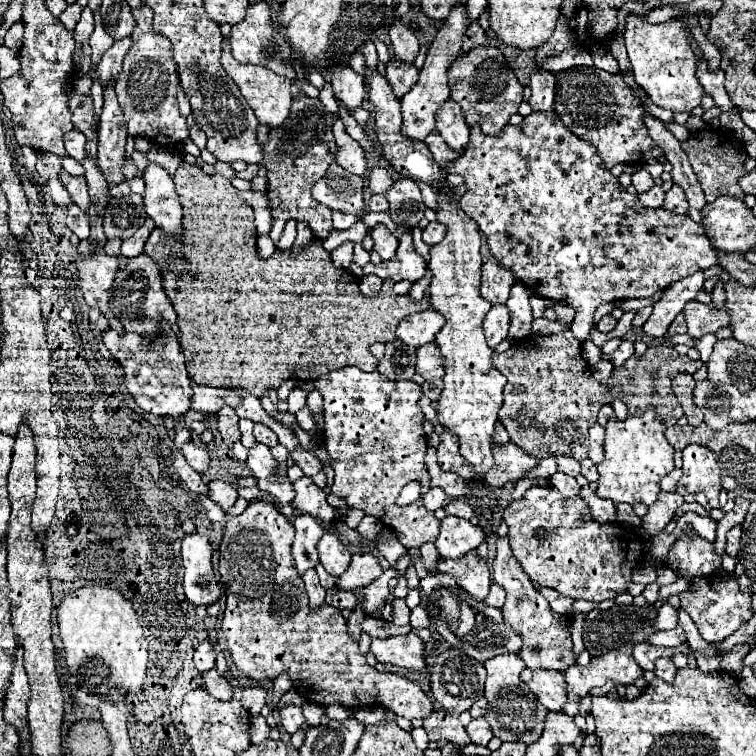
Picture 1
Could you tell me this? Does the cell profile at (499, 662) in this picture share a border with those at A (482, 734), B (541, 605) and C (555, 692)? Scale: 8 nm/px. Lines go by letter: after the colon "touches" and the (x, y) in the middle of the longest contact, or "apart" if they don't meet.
A: touches (489, 725)
B: touches (522, 659)
C: touches (531, 692)

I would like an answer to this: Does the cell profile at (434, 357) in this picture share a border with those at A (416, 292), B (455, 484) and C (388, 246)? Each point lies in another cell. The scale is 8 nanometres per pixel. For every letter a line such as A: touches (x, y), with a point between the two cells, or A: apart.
A: apart
B: apart
C: apart

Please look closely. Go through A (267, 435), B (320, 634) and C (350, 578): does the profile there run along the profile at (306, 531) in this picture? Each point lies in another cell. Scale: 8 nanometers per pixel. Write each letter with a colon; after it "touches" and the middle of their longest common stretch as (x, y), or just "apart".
A: apart
B: touches (291, 550)
C: apart

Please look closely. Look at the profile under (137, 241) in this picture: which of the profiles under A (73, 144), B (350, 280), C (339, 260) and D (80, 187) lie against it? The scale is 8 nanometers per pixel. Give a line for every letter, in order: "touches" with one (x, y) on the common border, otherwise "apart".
A: apart
B: touches (146, 239)
C: apart
D: apart

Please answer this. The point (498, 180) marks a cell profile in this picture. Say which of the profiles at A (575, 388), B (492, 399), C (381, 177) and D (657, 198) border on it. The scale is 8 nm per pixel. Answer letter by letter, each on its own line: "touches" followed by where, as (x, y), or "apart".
A: touches (574, 335)
B: touches (468, 215)
C: apart
D: touches (646, 206)

